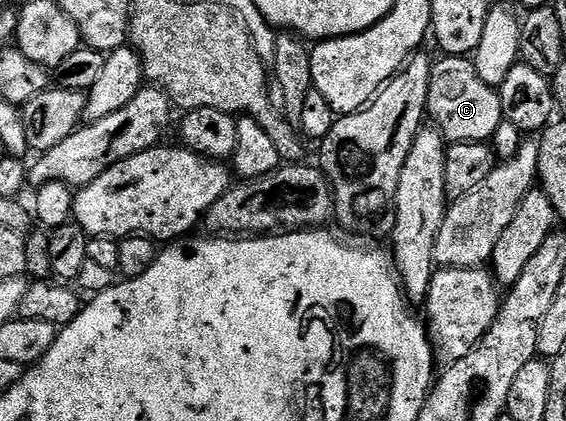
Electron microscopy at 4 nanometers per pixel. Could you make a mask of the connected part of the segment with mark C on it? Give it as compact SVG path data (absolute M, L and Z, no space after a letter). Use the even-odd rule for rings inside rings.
M443 56L432 68L427 111L429 118L441 131L448 143L491 142L498 126L503 122L503 109L496 87L485 84L477 76L474 61L467 56Z

